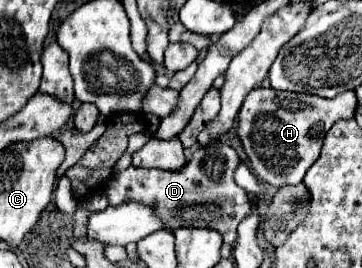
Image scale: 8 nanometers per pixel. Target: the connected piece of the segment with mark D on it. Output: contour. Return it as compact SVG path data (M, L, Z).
M222 142L200 146L180 170L146 170L130 166L120 174L110 176L106 182L106 198L110 206L124 202L148 204L168 230L176 228L212 228L224 236L226 244L236 238L236 226L248 216L248 194L236 186L234 170L240 164L238 154Z

